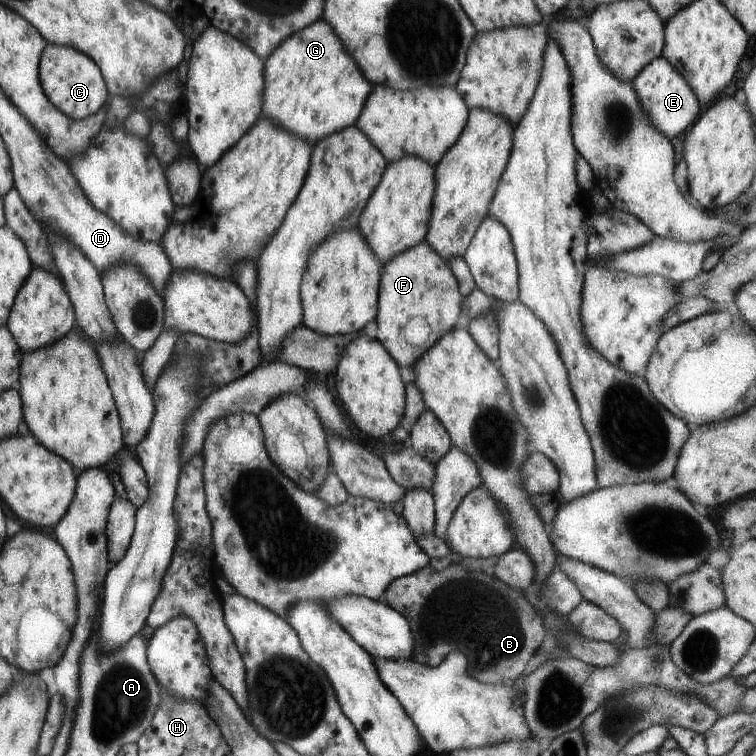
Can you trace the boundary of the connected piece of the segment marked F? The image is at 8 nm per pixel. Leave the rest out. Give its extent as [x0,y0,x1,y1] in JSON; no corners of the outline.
[376,240,463,375]

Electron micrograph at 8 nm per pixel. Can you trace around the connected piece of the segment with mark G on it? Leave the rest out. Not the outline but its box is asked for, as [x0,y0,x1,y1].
[262,20,372,144]

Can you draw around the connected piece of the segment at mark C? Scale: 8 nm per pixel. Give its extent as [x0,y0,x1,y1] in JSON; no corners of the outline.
[39,42,110,120]

